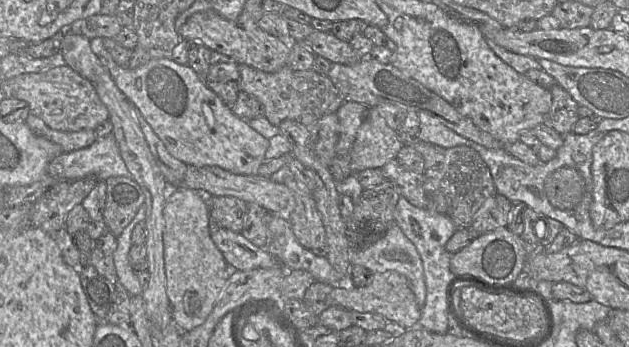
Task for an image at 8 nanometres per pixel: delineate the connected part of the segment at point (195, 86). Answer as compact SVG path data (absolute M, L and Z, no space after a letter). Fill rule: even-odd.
M96 37L91 39L90 48L92 52L98 56L102 65L107 69L118 89L126 96L128 101L140 111L141 115L150 125L154 133L163 142L170 155L172 155L177 160L182 161L187 166L217 166L237 175L258 175L258 169L265 160L265 153L269 146L269 140L256 132L254 129L252 129L246 120L237 117L233 113L233 111L222 101L222 99L218 95L216 95L211 89L208 88L204 78L196 74L196 72L194 72L194 70L189 65L177 64L170 58L150 60L146 64L135 69L123 68L115 63L110 53L106 50L106 48L104 47L103 38Z

